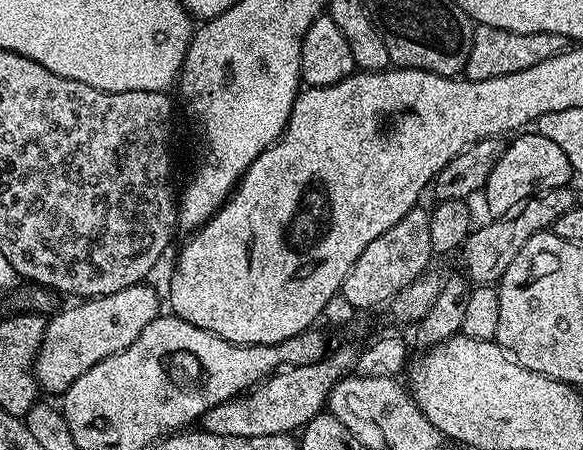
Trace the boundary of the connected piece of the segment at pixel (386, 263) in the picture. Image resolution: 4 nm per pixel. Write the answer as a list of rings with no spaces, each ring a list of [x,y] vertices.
[[[423,208],[405,212],[405,216],[401,216],[393,228],[389,228],[389,232],[383,233],[365,248],[354,262],[350,276],[345,278],[340,290],[349,304],[353,304],[355,311],[363,312],[388,303],[397,292],[404,290],[428,271],[426,268],[434,255],[429,235],[430,219],[430,213],[426,209],[423,211]]]

